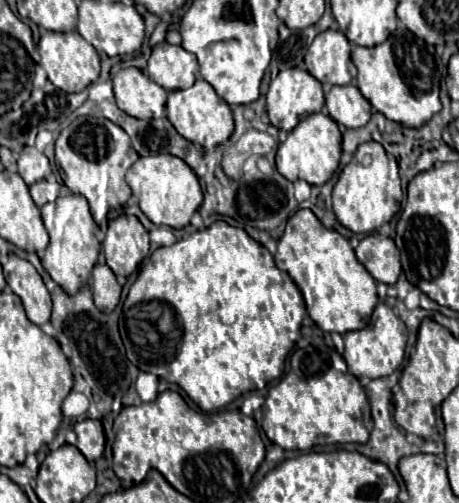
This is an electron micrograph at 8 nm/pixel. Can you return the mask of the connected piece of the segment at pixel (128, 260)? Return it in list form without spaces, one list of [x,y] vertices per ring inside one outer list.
[[[118,216],[109,221],[108,232],[104,238],[104,256],[106,264],[116,276],[130,276],[144,256],[148,256],[150,240],[148,230],[142,226],[136,216]]]

